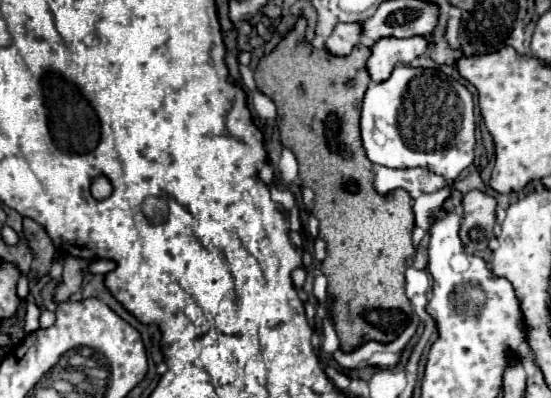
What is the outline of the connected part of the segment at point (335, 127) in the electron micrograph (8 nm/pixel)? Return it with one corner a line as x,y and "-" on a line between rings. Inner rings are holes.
300,16
296,20
296,26
280,40
274,52
260,60
254,72
254,80
258,90
276,102
282,144
292,148
300,164
300,178
304,186
312,188
316,194
316,206
312,214
320,220
320,236
326,240
328,254
322,262
322,274
328,278
328,296
332,302
340,348
344,352
350,352
368,340
384,344
392,342
410,324
410,300
404,292
404,272
414,258
414,210
412,198
406,190
394,190
386,196
378,194
378,190
374,188
372,164
366,158
360,142
358,122
362,96
370,84
370,74
366,72
370,48
364,44
356,44
348,56
334,56
326,52
326,48
312,48
306,38
302,38
302,32
306,32
306,20
-
350,180
358,184
358,192
348,190

